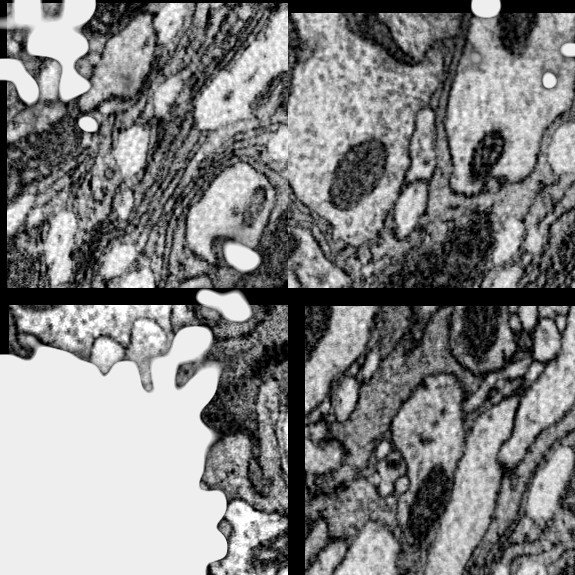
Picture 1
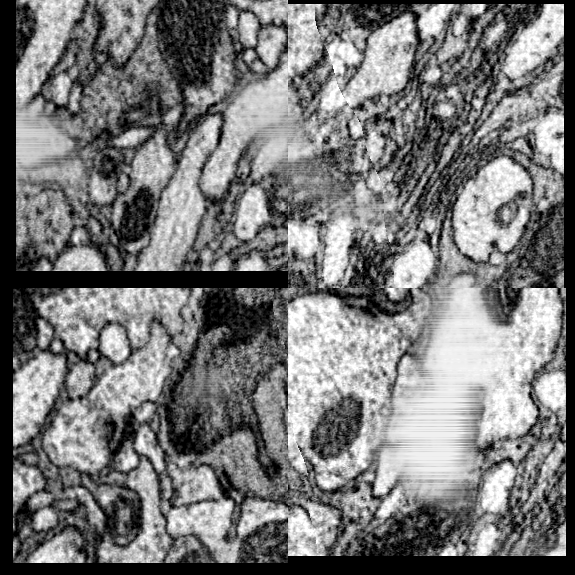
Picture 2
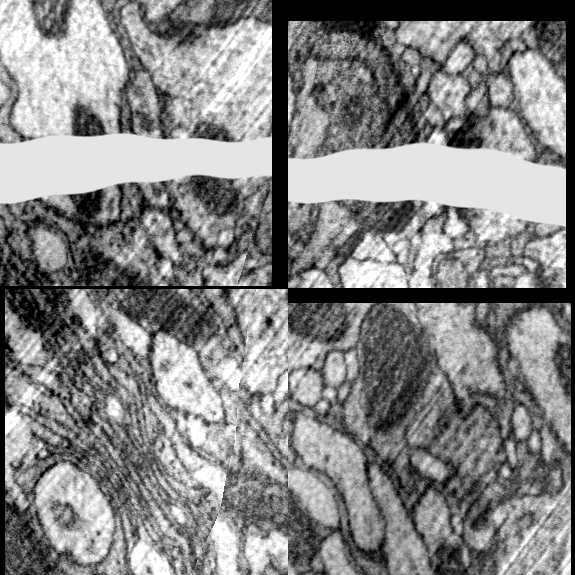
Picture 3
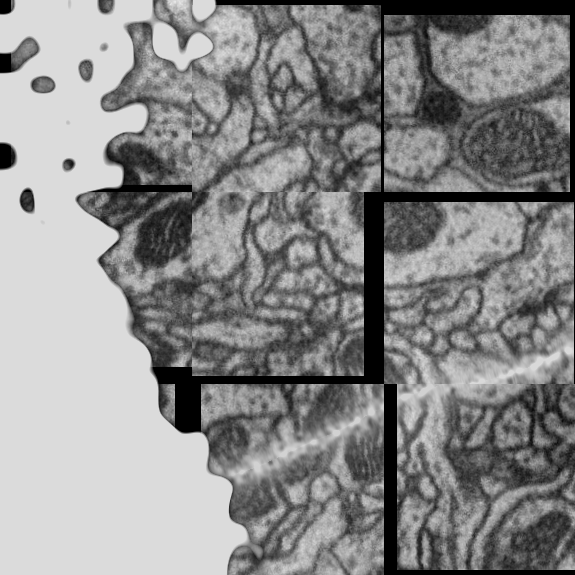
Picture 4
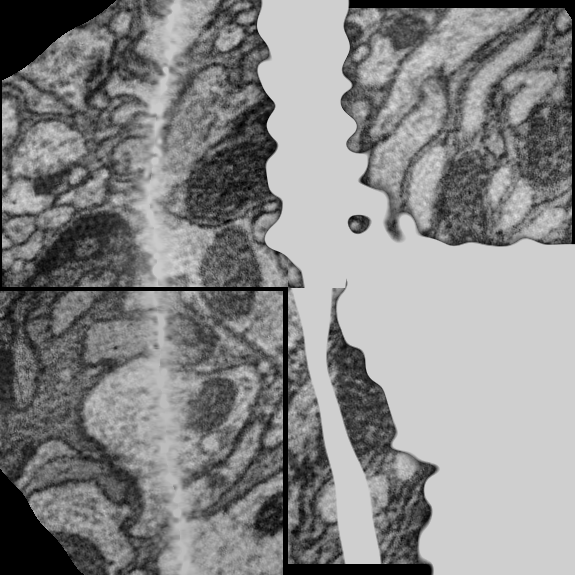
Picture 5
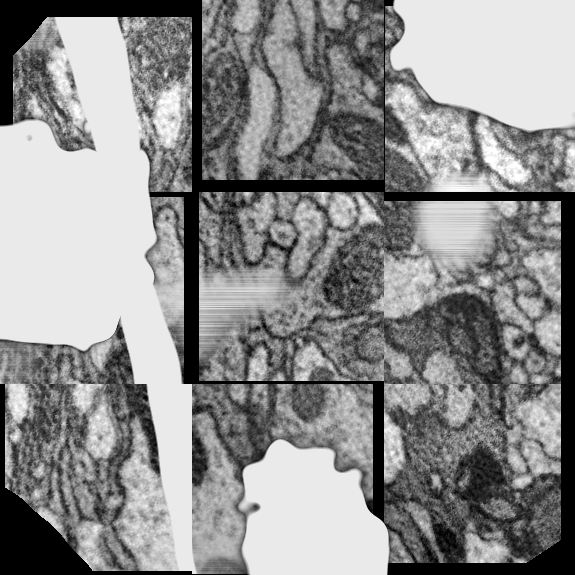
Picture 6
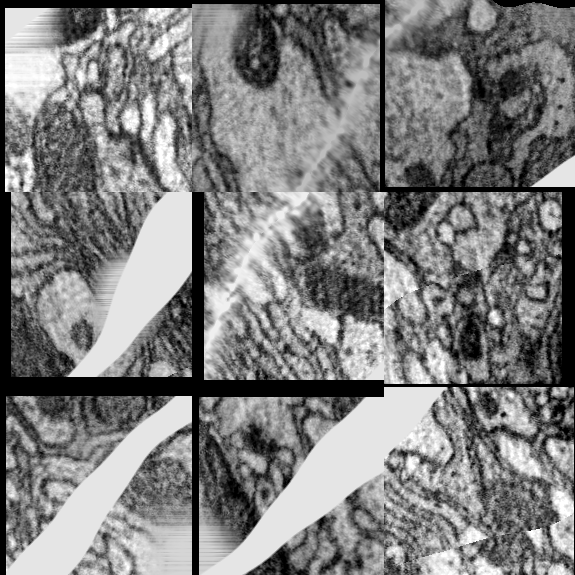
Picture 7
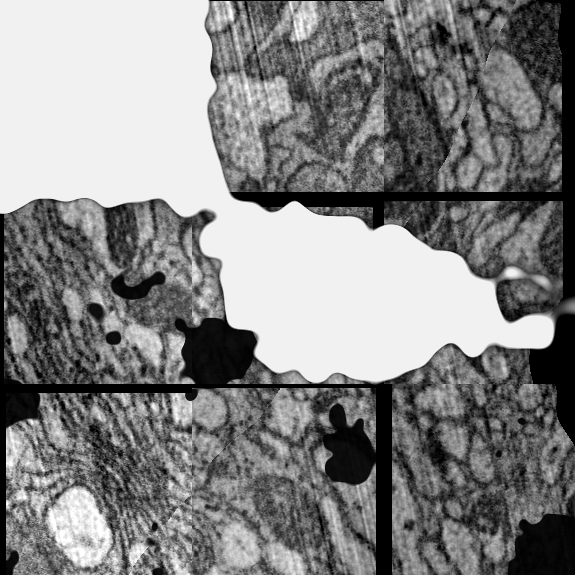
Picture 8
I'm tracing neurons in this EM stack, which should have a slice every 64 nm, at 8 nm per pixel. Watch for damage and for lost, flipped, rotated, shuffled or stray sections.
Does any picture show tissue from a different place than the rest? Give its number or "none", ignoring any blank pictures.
4

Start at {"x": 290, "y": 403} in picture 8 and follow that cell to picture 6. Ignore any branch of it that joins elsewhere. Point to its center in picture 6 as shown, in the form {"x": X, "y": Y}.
{"x": 252, "y": 219}

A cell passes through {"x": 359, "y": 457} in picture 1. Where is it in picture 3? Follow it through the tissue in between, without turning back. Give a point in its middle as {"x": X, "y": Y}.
{"x": 472, "y": 443}

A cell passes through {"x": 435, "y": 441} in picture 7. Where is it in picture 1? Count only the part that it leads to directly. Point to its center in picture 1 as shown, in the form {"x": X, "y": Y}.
{"x": 128, "y": 58}

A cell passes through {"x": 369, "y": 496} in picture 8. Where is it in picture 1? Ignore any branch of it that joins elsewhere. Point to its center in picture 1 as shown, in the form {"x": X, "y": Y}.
{"x": 543, "y": 405}

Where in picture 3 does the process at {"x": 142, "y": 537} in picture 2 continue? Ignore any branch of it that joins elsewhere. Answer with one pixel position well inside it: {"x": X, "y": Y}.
{"x": 466, "y": 355}

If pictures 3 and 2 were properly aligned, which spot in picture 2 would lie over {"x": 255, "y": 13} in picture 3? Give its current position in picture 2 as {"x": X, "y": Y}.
{"x": 295, "y": 294}

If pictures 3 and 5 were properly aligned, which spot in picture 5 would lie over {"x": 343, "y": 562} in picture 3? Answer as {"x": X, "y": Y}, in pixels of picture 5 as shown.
{"x": 461, "y": 129}

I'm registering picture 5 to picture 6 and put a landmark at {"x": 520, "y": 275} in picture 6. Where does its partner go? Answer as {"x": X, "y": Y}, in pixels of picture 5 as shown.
{"x": 81, "y": 163}

